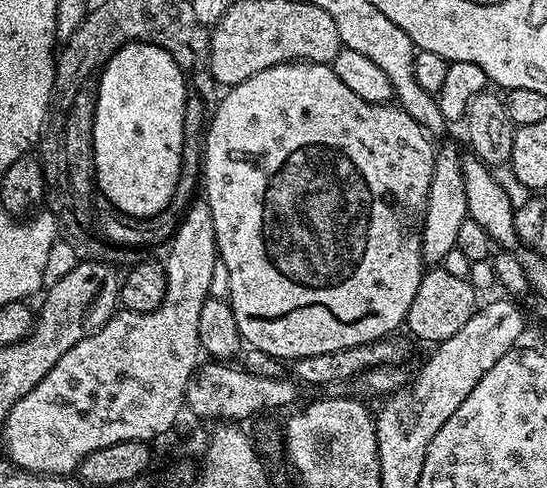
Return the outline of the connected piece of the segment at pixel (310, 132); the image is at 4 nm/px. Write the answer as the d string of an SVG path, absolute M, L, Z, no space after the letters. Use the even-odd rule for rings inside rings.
M288 61L285 65L266 67L266 71L250 75L250 79L231 86L225 93L228 94L221 99L216 114L213 117L211 114L210 124L202 137L202 193L214 219L218 260L226 265L230 275L227 302L232 306L241 338L270 356L295 359L371 345L395 334L392 332L407 322L410 303L414 303L414 291L418 291L418 283L426 272L420 250L420 232L437 155L437 150L428 142L429 134L395 103L371 105L366 99L358 99L358 95L334 75L331 64Z

